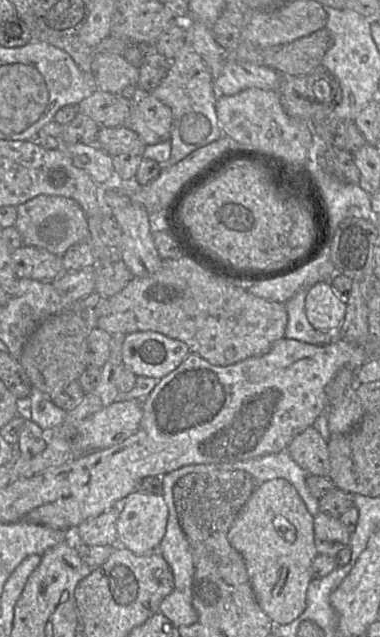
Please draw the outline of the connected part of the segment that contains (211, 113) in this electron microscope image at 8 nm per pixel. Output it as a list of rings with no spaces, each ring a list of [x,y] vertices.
[[[185,44],[171,60],[168,73],[151,94],[168,106],[173,116],[170,158],[161,166],[174,165],[193,151],[223,136],[215,108],[219,94],[215,91],[211,71],[189,44]]]

